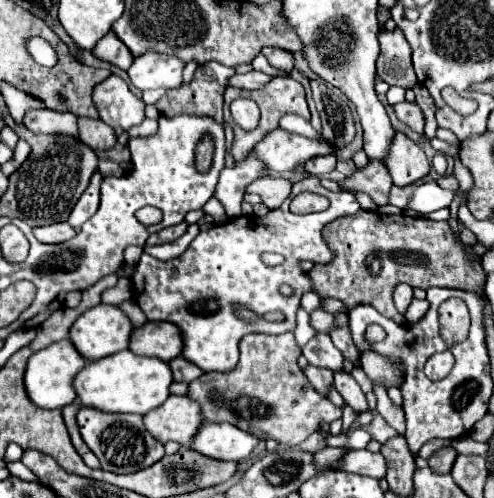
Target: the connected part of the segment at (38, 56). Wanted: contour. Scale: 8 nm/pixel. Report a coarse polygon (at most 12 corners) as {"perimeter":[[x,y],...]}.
{"perimeter":[[27,40],[27,52],[37,64],[57,64],[57,54],[47,40]]}

